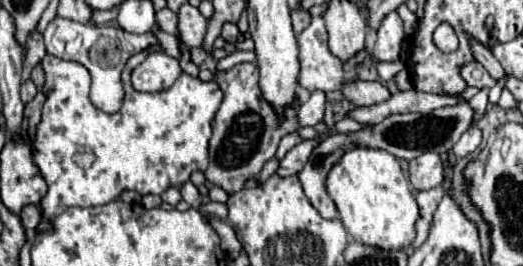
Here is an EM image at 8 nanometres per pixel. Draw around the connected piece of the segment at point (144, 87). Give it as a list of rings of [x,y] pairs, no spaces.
[[[151,52],[137,68],[133,68],[131,82],[139,92],[161,92],[169,88],[181,72],[183,70],[175,58],[165,52]]]

